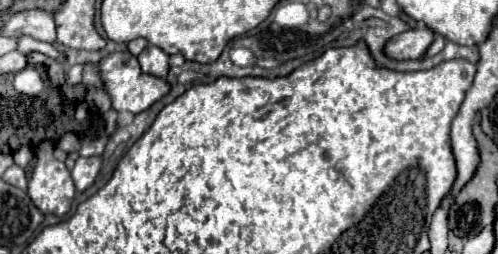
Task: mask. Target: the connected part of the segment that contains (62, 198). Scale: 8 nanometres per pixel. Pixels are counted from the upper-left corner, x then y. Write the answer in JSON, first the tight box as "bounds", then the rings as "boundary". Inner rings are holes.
{"bounds":[28,142,76,216],"boundary":[[[42,142],[36,150],[36,168],[28,182],[28,196],[44,214],[64,216],[74,200],[76,188],[64,162],[52,156],[54,146]]]}

